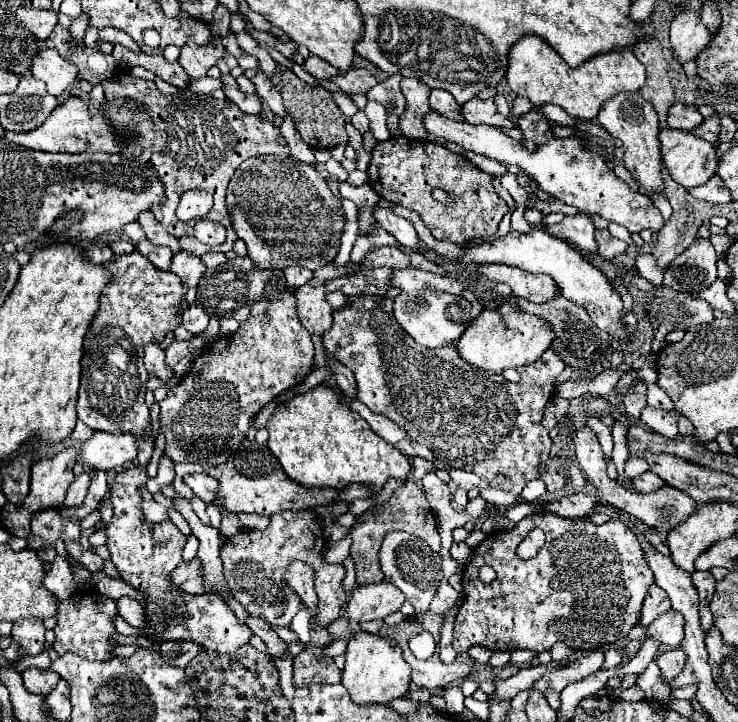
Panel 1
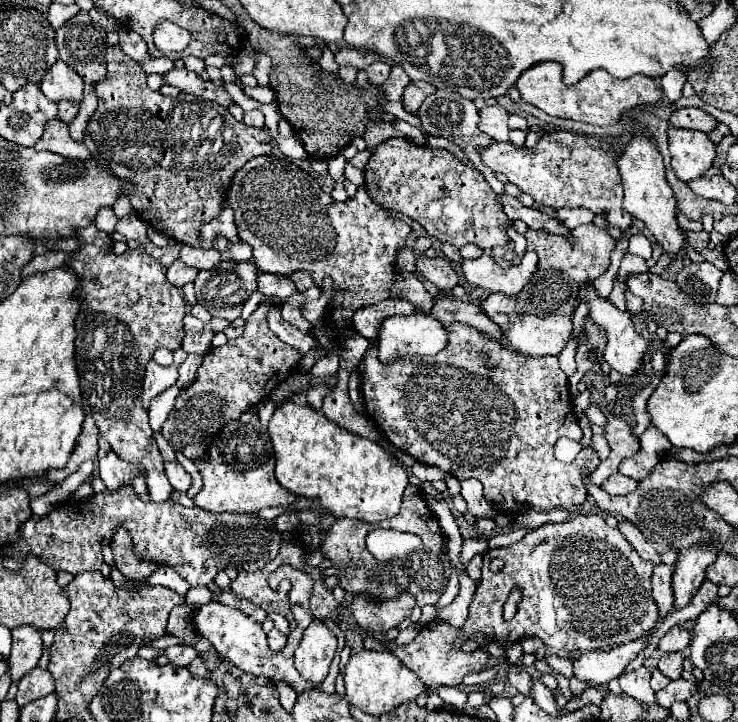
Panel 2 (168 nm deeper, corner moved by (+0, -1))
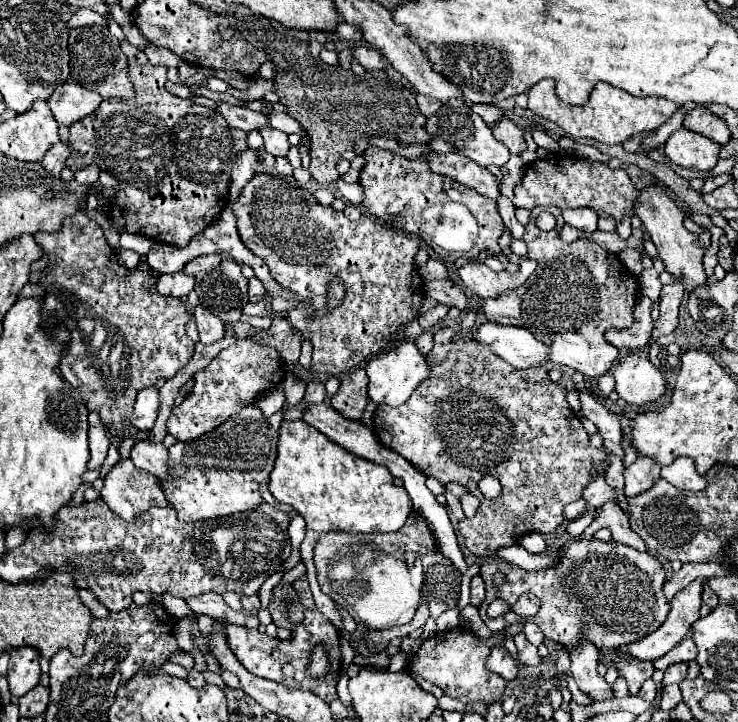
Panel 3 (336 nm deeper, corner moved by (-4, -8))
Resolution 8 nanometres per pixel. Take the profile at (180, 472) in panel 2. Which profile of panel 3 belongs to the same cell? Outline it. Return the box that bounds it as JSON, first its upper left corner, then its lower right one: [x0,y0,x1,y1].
[130,439,168,477]

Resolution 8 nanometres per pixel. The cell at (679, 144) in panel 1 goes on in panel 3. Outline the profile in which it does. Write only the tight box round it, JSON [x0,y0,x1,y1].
[664,127,720,171]

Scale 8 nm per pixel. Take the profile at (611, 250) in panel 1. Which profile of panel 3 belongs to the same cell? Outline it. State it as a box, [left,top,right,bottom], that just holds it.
[480,207,640,379]

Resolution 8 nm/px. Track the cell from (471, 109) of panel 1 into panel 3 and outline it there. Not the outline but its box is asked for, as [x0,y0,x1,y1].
[494,117,526,155]

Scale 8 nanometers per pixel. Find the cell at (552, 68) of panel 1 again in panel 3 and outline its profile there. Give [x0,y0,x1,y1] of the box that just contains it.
[528,79,678,145]

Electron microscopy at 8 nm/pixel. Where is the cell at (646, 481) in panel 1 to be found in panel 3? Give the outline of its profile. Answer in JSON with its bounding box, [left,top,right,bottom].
[582,475,616,507]

